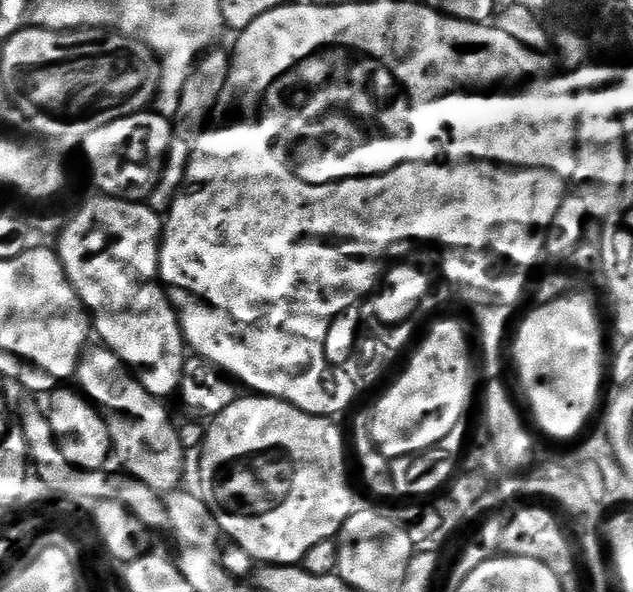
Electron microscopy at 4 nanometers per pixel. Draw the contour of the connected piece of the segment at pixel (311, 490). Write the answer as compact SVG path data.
M253 393L248 397L250 399L237 398L235 405L227 405L227 409L223 409L223 413L212 416L210 423L213 424L210 425L209 432L205 435L205 444L201 447L201 489L199 488L199 495L210 507L215 520L221 526L222 536L246 550L258 564L297 565L300 564L303 557L307 557L307 552L314 545L319 545L319 541L336 540L347 521L347 517L351 517L354 513L353 487L349 484L348 473L345 472L347 439L346 436L345 439L341 436L341 431L333 424L336 422L332 418L300 411L298 407L293 407L281 399L270 399L268 395Z

